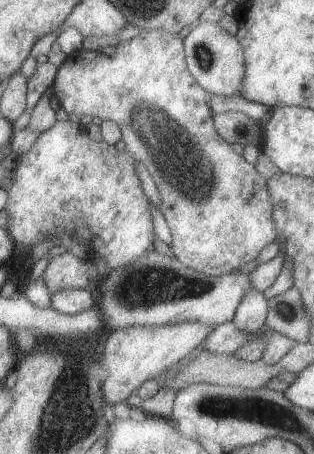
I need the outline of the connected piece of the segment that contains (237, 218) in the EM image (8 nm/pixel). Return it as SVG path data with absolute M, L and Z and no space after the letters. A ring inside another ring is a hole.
M142 30L137 37L122 41L120 44L116 45L116 47L117 51L111 57L101 54L100 52L90 52L89 50L79 50L68 56L64 64L59 67L55 83L52 86L54 96L68 114L73 113L85 120L97 116L101 120L111 120L121 128L122 139L126 144L125 149L134 159L146 165L152 180L158 187L163 202L161 213L164 215L173 236L173 243L170 247L175 257L186 268L195 270L202 275L219 277L230 274L235 269L244 267L247 263L252 263L269 244L276 241L278 236L275 222L272 218L273 202L267 189L268 180L260 175L256 166L252 166L243 156L238 155L238 153L232 149L230 143L225 142L218 136L213 123L214 113L209 104L209 94L200 87L188 70L182 39L180 39L179 35L173 35L161 30Z

